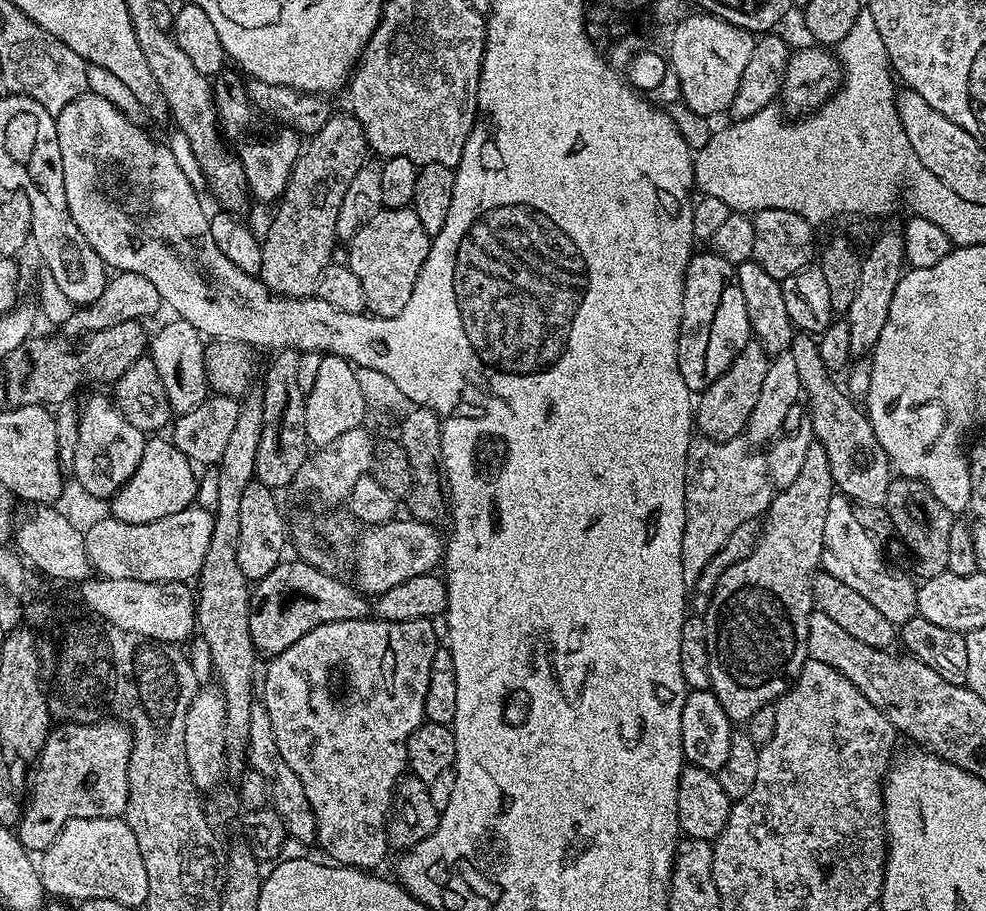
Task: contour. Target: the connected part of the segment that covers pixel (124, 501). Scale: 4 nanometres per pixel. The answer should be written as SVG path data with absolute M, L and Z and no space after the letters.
M149 439L144 445L138 470L134 470L132 477L111 497L111 515L122 522L145 524L193 507L197 503L195 471L197 472L197 469L192 461L178 451L171 439Z

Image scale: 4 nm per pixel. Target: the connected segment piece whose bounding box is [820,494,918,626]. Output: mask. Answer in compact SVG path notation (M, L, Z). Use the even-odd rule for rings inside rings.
M834 494L830 498L830 510L826 510L824 553L820 556L823 571L829 572L847 586L852 586L883 617L888 618L895 626L899 626L918 615L916 611L918 584L906 573L895 572L884 561L880 548L881 545L873 540L870 534L866 534L866 530L858 526L858 518L854 518L854 507L848 497L843 494Z

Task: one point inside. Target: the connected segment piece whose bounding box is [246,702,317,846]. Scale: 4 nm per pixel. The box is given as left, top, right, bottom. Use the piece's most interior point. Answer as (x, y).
(286, 791)

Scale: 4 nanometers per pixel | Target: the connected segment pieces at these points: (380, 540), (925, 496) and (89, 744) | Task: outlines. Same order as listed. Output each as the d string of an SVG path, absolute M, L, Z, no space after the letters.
M393 518L387 520L385 524L374 524L363 529L364 533L358 536L358 552L360 557L356 560L356 580L354 584L360 592L364 594L379 594L390 590L390 586L398 586L398 582L406 582L406 578L415 576L427 576L433 571L432 568L441 563L444 558L446 547L445 537L440 537L440 528L435 524L423 524L421 520L411 518Z
M894 478L888 487L883 507L887 508L892 519L892 531L906 547L912 551L918 567L924 571L925 577L937 576L948 571L946 558L950 543L950 526L954 522L954 513L920 480Z
M101 718L87 724L64 722L56 727L49 731L44 748L40 752L40 758L34 765L34 771L30 776L30 796L32 792L32 801L29 804L27 801L23 805L22 815L18 821L18 835L22 846L29 854L43 854L52 845L54 838L58 838L62 826L66 826L66 822L70 822L74 818L86 818L87 820L93 820L94 818L120 818L123 817L128 805L128 767L130 766L130 754L132 753L132 733L129 732L128 725L116 718Z

